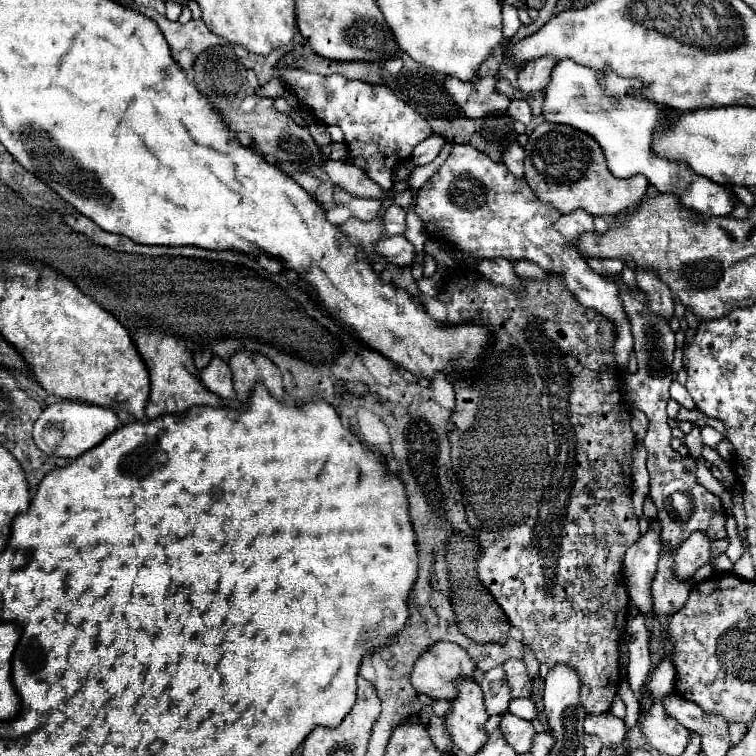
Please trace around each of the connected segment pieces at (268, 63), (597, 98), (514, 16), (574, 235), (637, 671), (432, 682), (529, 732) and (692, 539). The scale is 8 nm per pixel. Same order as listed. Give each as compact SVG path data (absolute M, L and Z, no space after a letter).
M288 45L282 49L272 51L270 55L254 55L242 47L234 47L238 59L244 67L254 67L258 77L280 77L290 85L290 89L298 95L300 103L310 107L318 121L326 125L338 125L344 131L344 141L348 143L348 161L356 167L364 169L366 175L376 181L380 187L392 187L392 169L396 167L398 159L406 159L412 155L416 143L432 135L428 121L416 113L408 103L404 103L390 87L386 85L372 85L364 81L348 81L342 75L318 75L306 73L298 69L274 71L274 65L280 57L284 57L294 48Z
M564 59L552 69L552 79L544 93L542 113L550 123L570 125L594 135L594 139L598 139L600 147L606 151L610 171L616 177L632 177L640 173L660 193L676 193L682 203L686 203L686 207L702 215L728 215L732 211L730 189L697 175L685 164L660 159L650 151L654 127L662 121L664 113L656 103L626 97L628 89L632 87L640 87L640 83L634 79L616 77L612 71L606 71L604 79L600 81L596 71L588 71L588 67L582 67L572 59Z
M508 3L502 5L502 23L504 23L502 31L506 33L506 37L516 35L518 27L520 27L520 19L518 19L518 11L514 5L508 5Z
M582 209L582 211L568 213L568 215L562 215L562 217L554 223L554 229L560 231L568 241L578 239L578 235L582 235L582 233L586 233L586 231L596 231L596 229L594 229L594 223L592 223L592 215L586 213L584 209Z
M638 613L638 617L628 623L628 683L632 691L642 691L642 683L650 669L650 653L648 653L648 615Z
M438 641L418 657L410 675L410 683L418 693L424 693L432 699L454 699L454 679L462 675L474 677L474 671L476 667L472 659L466 655L466 651L458 649L458 645L450 641Z
M504 713L500 719L500 729L516 753L530 751L530 739L536 735L536 729L532 727L530 721L520 719L512 713Z
M694 531L676 551L676 565L680 579L690 579L698 567L710 561L710 537L704 531Z

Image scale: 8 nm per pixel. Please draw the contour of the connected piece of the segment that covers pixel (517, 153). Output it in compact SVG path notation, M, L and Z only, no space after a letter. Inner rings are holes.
M514 143L506 149L506 155L504 155L504 165L518 177L518 175L524 175L524 157L526 157L526 151Z

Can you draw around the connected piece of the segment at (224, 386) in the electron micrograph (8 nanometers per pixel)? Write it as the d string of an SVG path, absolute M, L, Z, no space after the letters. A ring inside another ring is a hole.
M214 357L210 365L200 371L200 379L206 385L206 389L216 393L220 399L232 401L236 397L234 387L232 387L232 371L228 363L222 361L220 357Z

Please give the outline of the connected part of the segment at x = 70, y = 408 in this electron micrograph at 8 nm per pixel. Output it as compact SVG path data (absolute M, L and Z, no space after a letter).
M60 401L60 403L44 407L42 415L34 423L34 441L50 457L76 459L82 453L86 453L88 449L96 447L102 439L106 439L110 433L114 433L120 425L122 423L112 409L76 403L76 401Z

